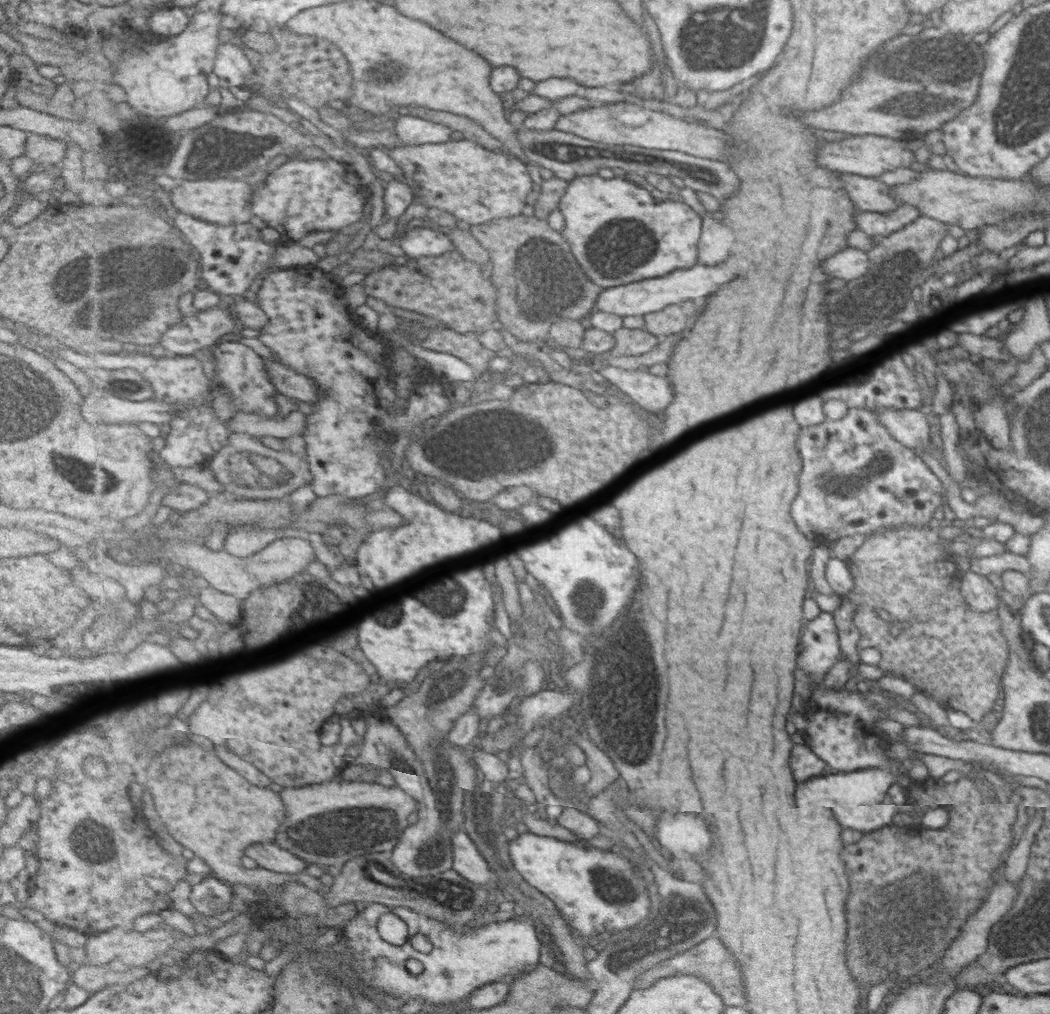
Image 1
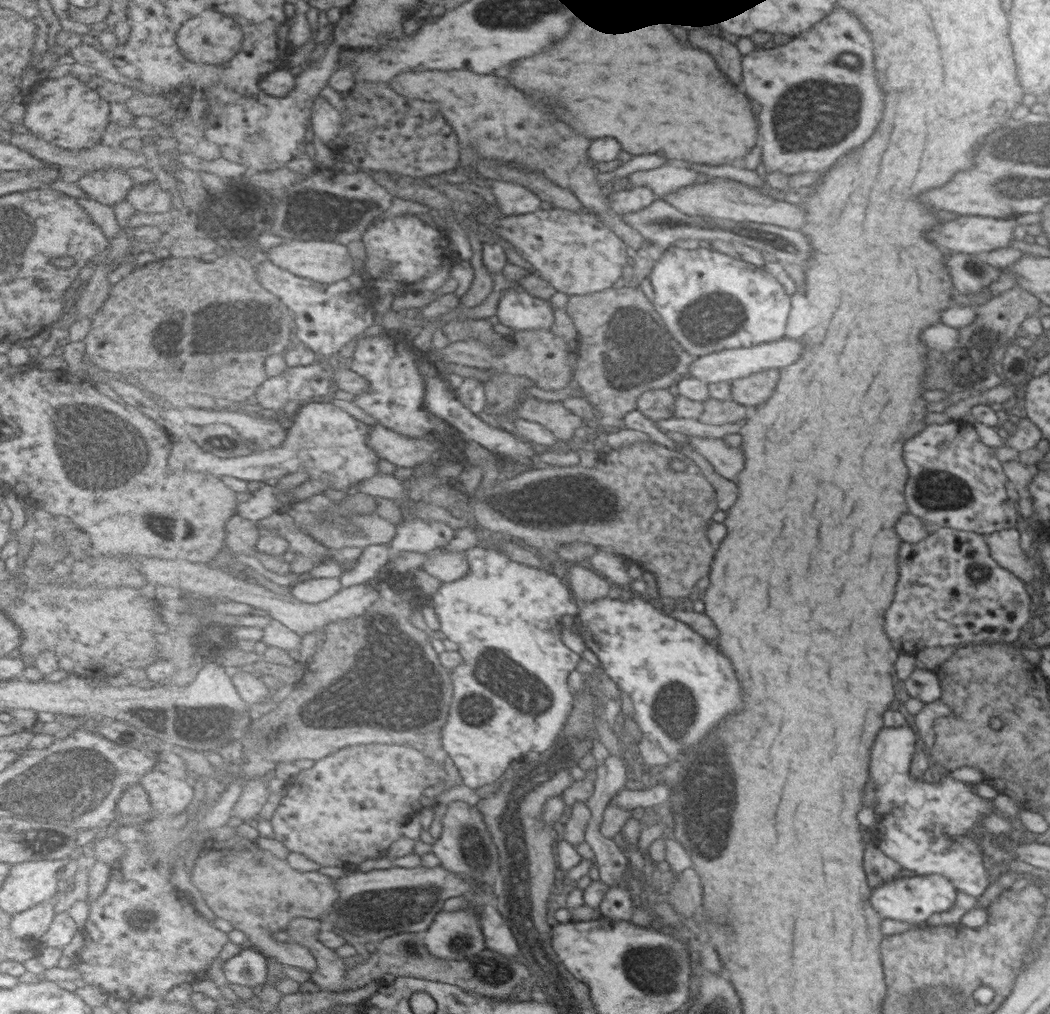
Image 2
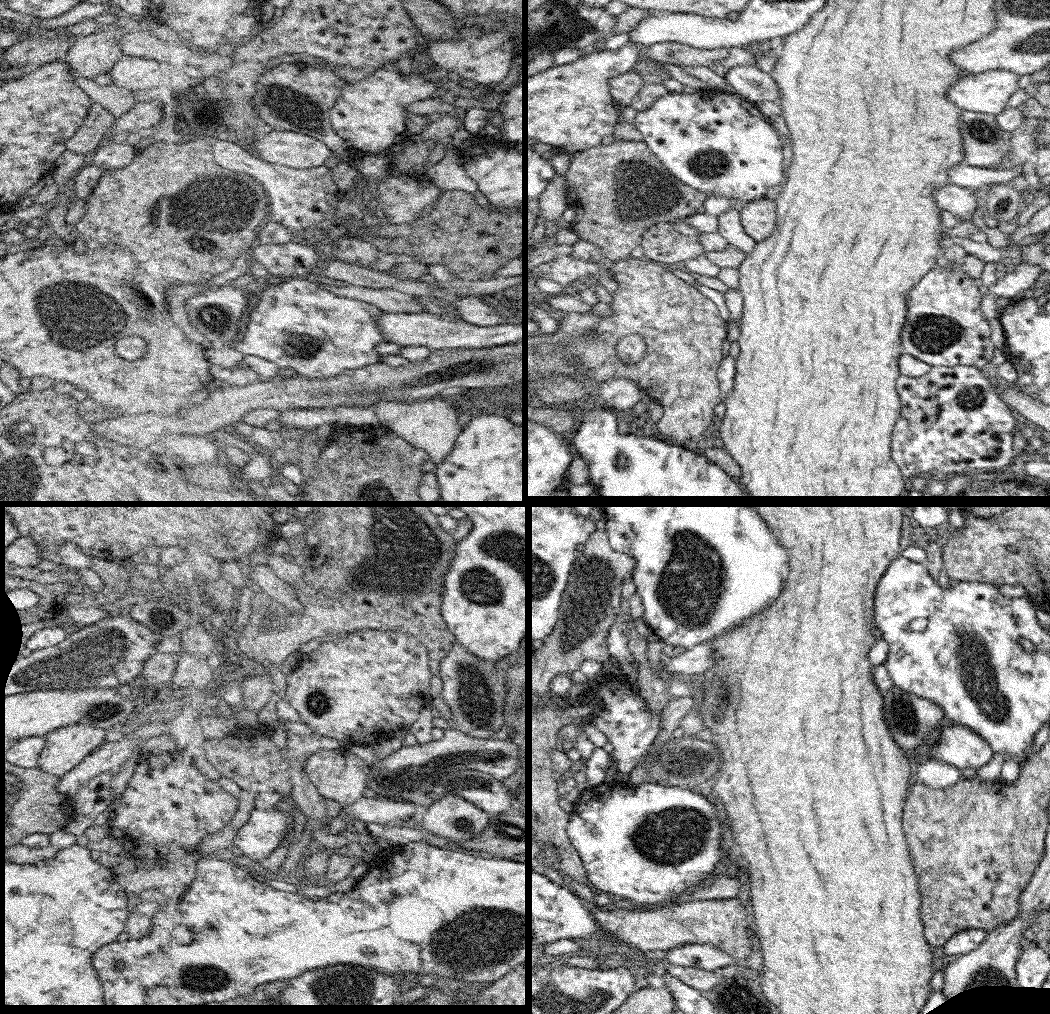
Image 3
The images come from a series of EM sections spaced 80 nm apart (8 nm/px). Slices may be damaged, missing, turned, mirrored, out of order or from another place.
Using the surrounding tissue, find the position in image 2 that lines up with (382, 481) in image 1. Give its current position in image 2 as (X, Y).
(460, 536)

